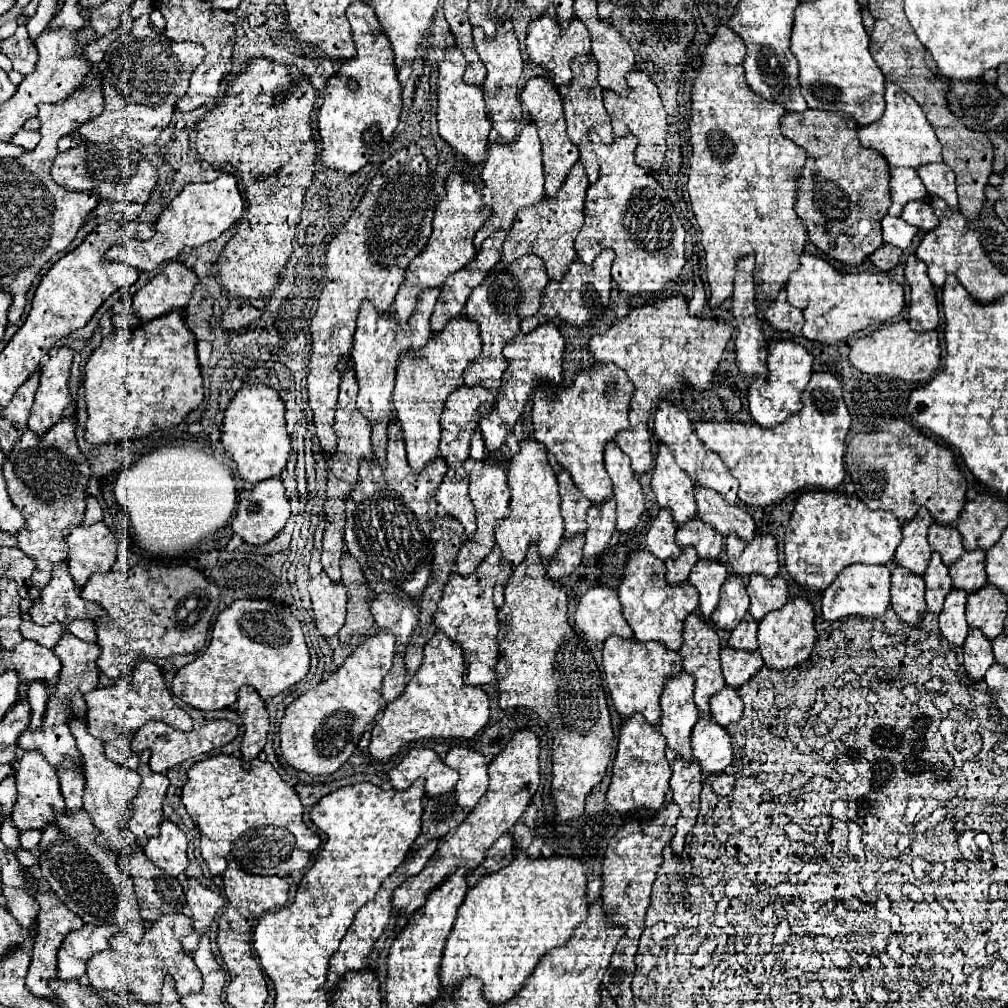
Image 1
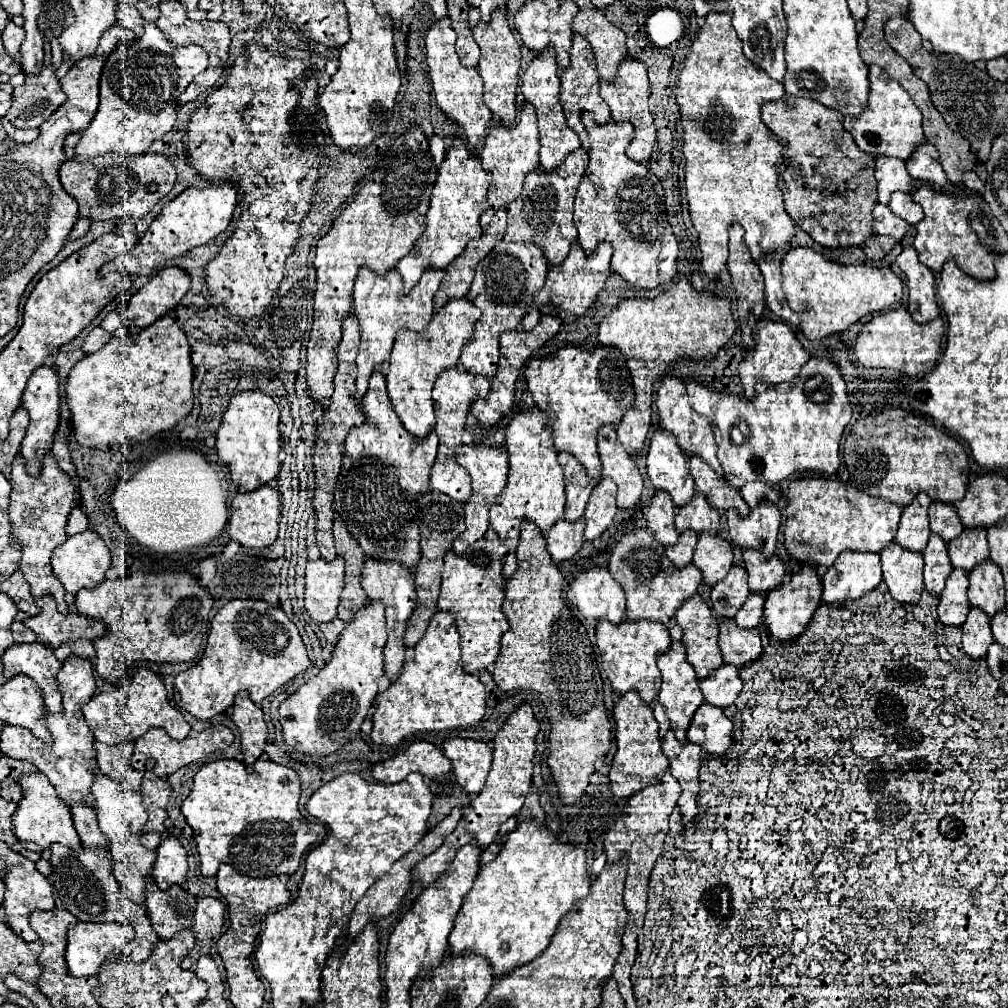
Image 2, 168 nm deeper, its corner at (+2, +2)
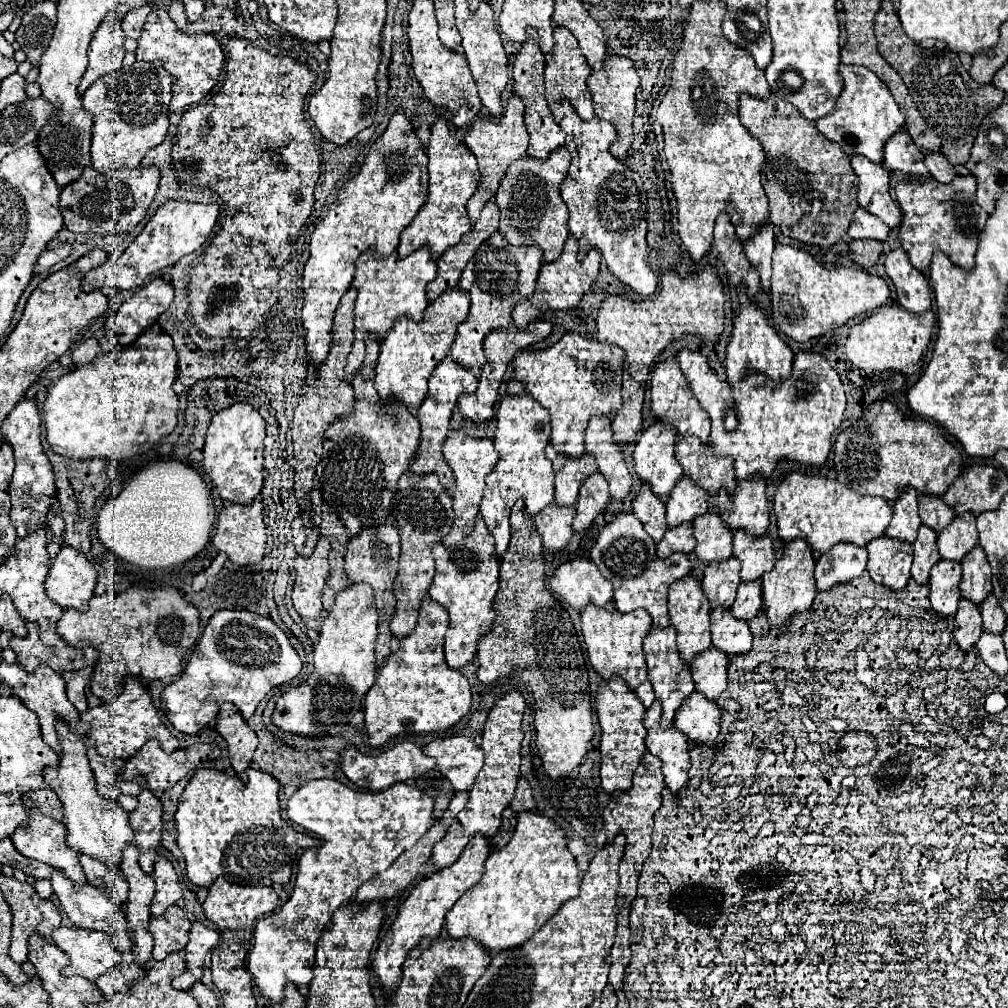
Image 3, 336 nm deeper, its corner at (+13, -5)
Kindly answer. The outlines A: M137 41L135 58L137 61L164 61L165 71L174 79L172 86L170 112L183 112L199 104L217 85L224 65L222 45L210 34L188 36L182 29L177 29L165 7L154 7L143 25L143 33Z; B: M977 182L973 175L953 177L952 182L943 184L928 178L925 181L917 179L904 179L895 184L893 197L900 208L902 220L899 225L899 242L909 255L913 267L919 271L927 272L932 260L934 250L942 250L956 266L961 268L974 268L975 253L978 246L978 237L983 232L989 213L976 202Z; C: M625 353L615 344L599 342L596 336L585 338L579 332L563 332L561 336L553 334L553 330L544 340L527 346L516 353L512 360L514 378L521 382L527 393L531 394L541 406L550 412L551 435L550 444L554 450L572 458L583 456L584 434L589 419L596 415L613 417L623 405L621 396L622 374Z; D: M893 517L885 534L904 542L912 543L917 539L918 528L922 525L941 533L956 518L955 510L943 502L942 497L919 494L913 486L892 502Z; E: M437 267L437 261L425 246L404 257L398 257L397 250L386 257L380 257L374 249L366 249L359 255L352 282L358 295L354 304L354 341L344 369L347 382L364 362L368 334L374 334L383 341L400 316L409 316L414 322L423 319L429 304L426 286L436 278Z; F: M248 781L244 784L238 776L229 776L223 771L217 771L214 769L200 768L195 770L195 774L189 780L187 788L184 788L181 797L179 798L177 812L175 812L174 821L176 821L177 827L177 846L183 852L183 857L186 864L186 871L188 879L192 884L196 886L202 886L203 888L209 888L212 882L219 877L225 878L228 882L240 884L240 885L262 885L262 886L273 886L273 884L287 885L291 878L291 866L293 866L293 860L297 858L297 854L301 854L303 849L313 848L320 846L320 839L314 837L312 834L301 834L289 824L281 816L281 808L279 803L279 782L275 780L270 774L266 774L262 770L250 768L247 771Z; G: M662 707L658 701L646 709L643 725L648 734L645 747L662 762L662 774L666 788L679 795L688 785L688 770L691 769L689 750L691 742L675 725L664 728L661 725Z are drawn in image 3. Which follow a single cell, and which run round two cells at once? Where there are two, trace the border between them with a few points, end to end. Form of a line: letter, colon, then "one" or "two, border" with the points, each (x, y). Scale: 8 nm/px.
A: one
B: one
C: one
D: two, border (919, 494), (917, 496), (917, 511), (922, 524)
E: one
F: one
G: one

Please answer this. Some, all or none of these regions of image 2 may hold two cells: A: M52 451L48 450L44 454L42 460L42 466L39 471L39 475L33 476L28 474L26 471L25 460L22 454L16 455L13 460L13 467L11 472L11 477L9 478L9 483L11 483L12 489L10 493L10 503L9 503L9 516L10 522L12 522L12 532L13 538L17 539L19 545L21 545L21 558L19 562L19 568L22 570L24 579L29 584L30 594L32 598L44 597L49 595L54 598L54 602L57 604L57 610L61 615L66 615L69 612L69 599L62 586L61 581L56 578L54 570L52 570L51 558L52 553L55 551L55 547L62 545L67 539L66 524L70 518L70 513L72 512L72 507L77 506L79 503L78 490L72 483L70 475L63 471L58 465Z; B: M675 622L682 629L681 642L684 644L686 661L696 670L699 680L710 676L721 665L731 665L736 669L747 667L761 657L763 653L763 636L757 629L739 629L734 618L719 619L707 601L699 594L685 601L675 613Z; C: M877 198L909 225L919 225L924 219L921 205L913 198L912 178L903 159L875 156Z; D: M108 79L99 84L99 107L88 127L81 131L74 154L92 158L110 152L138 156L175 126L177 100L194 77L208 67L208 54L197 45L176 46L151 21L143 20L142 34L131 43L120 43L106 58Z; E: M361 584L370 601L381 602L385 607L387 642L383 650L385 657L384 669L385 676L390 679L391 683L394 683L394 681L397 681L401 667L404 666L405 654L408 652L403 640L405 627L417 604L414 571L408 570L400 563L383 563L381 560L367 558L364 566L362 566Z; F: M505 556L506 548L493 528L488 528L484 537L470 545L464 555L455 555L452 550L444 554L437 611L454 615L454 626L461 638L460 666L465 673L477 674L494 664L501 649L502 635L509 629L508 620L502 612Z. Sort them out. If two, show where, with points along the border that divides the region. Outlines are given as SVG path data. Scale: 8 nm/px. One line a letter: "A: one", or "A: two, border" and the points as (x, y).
A: one
B: two, border (720, 619), (718, 622), (717, 646), (723, 663)
C: two, border (911, 193), (909, 191), (897, 190), (889, 198), (887, 206)
D: one
E: one
F: one

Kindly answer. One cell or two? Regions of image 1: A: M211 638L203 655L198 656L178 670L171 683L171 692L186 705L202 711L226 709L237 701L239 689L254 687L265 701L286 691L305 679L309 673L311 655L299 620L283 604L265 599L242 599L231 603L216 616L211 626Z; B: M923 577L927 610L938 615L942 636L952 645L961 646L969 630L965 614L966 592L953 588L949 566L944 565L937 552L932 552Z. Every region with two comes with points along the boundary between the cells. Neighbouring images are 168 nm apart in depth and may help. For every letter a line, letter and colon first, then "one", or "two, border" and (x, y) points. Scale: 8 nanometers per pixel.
A: one
B: two, border (953, 588), (945, 596), (939, 614)

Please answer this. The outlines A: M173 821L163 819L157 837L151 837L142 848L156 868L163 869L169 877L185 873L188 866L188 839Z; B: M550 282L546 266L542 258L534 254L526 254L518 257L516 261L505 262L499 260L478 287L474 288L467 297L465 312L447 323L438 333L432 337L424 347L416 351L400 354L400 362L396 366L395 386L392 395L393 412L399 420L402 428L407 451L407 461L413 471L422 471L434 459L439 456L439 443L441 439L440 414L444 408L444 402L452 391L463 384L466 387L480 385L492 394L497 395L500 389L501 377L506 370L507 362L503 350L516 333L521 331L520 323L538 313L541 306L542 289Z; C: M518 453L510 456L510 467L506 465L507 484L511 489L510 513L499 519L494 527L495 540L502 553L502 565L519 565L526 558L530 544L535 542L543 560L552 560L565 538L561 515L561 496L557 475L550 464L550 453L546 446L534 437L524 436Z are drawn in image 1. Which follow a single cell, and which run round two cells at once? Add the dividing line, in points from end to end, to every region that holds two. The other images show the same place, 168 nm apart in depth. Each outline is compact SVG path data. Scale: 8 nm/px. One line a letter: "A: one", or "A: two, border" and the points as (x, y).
A: one
B: two, border (463, 313), (478, 326), (482, 343), (479, 353), (465, 367), (462, 374), (463, 383)
C: one

